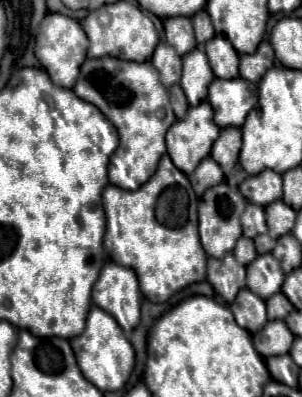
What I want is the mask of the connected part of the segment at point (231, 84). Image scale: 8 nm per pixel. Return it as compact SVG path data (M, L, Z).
M241 77L215 79L209 85L209 105L215 111L215 123L225 127L241 127L247 113L257 107L257 85Z

